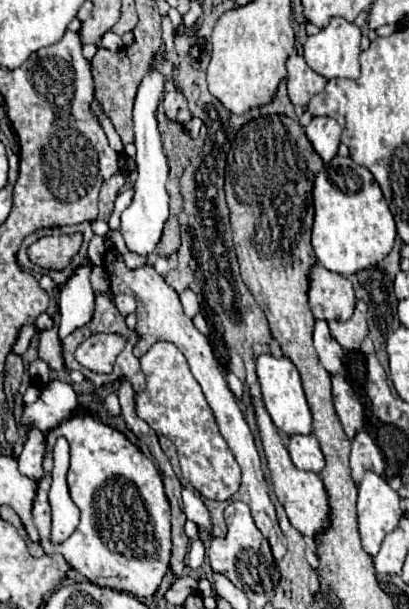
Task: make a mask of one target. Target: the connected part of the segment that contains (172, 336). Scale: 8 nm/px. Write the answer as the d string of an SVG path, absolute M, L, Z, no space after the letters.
M110 249L105 253L105 270L110 279L114 295L129 294L136 297L136 303L138 303L138 309L136 309L136 315L138 315L136 331L142 335L142 339L136 343L134 355L142 357L154 345L154 339L164 339L164 341L174 343L184 353L184 357L188 359L192 375L200 383L200 387L202 387L202 391L206 395L206 401L214 411L214 417L218 421L220 433L226 439L228 447L234 451L236 461L238 461L238 465L242 469L242 483L240 483L240 489L234 495L234 499L248 503L248 507L252 509L252 517L254 517L256 527L270 541L274 559L280 561L284 557L284 553L286 553L284 535L282 535L282 531L278 527L276 513L274 513L274 503L270 501L270 495L268 495L268 483L264 479L264 471L262 471L260 457L258 457L258 451L256 451L256 445L254 445L254 437L252 437L250 427L248 427L248 423L246 423L246 419L244 419L244 415L242 415L242 411L238 407L238 401L236 401L236 397L234 397L220 369L219 361L214 355L210 341L194 327L192 319L188 319L184 315L180 299L178 299L178 293L164 281L164 277L160 277L154 271L152 265L146 263L142 267L128 269L119 251Z

